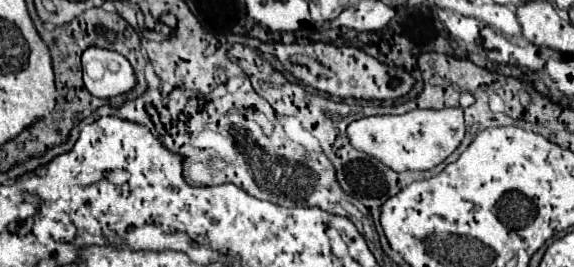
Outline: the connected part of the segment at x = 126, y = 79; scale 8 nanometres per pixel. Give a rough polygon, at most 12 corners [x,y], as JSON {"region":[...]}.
{"region":[[87,48],[83,82],[97,98],[135,88],[133,66],[119,52]]}

